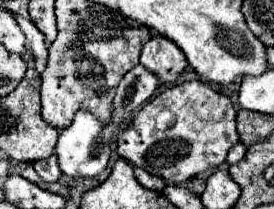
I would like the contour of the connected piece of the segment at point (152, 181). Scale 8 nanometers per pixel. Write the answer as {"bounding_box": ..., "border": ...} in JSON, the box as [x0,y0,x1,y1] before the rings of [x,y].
{"bounding_box":[135,168,165,192],"border":[[[135,168],[135,178],[137,178],[137,182],[139,182],[141,186],[145,186],[145,188],[149,188],[149,190],[161,192],[161,190],[165,188],[165,180],[163,180],[163,178],[157,178],[157,176],[145,172],[143,168]]]}

